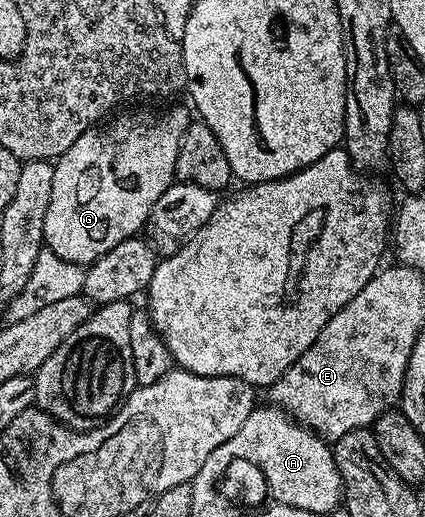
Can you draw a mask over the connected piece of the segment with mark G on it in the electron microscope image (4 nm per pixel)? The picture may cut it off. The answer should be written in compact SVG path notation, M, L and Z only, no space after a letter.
M169 108L158 120L153 116L121 116L118 120L110 119L100 126L89 128L82 136L75 138L75 146L71 146L71 150L67 150L57 157L53 164L55 182L51 182L51 206L47 206L47 214L43 222L45 248L48 251L54 252L56 256L72 264L88 266L97 261L103 254L107 254L107 250L111 250L111 246L119 246L119 242L136 237L144 229L147 218L151 214L151 206L155 206L155 202L159 202L159 194L163 194L163 190L167 190L175 183L179 146L183 142L183 134L188 130L191 123L190 109L186 108Z

